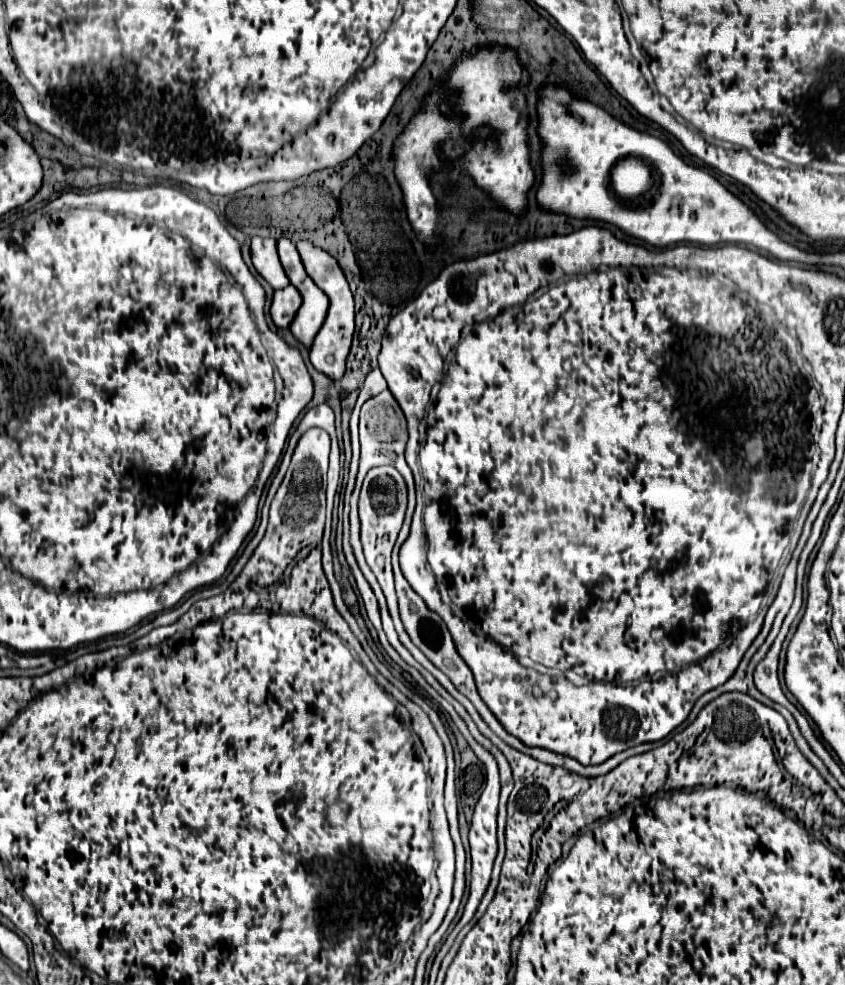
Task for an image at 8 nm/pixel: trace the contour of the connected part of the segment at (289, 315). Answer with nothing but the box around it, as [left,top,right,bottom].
[270,286,302,328]

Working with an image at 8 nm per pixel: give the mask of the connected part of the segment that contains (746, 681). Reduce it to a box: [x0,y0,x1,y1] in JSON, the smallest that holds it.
[698,654,792,718]

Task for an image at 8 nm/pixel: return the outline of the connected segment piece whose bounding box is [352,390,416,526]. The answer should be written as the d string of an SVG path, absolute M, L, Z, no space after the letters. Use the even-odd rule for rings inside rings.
M384 390L380 392L378 396L370 398L364 402L362 410L360 410L360 468L358 468L358 476L356 476L356 488L354 488L354 498L358 496L360 492L360 486L362 486L362 480L366 476L366 472L374 466L374 464L390 464L394 466L396 470L400 470L400 474L404 476L406 484L408 484L408 510L406 510L406 526L410 524L412 520L412 514L414 514L414 478L412 478L412 472L404 460L404 446L406 446L406 440L408 440L408 430L406 430L406 418L398 406L398 402L394 400L394 396Z

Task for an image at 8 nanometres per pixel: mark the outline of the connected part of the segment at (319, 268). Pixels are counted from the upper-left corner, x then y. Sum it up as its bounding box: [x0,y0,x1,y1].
[296,240,354,380]

